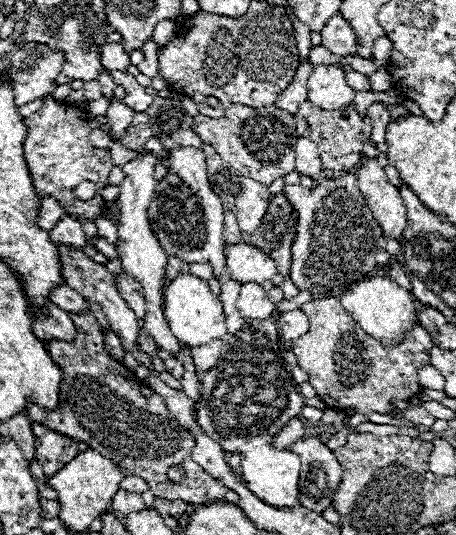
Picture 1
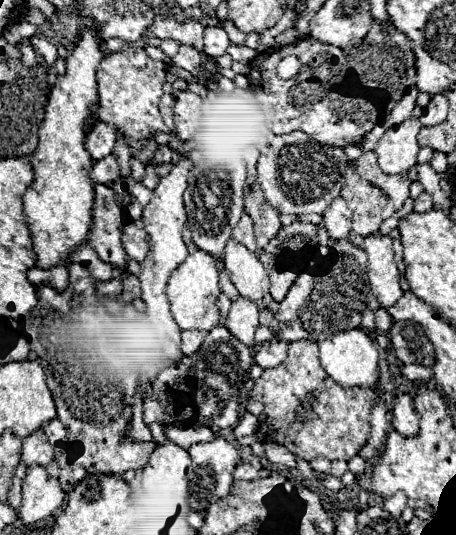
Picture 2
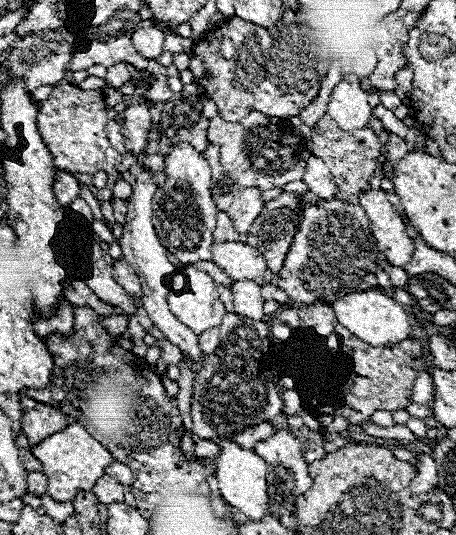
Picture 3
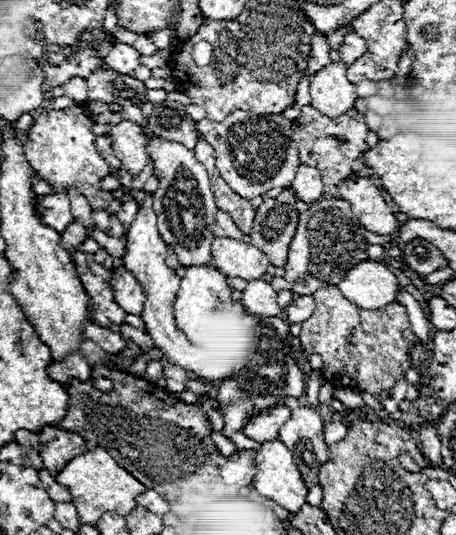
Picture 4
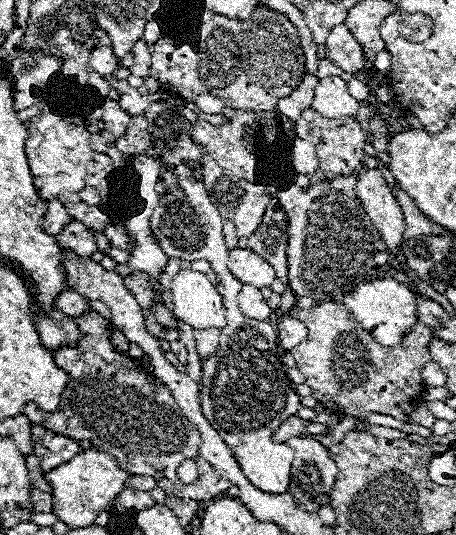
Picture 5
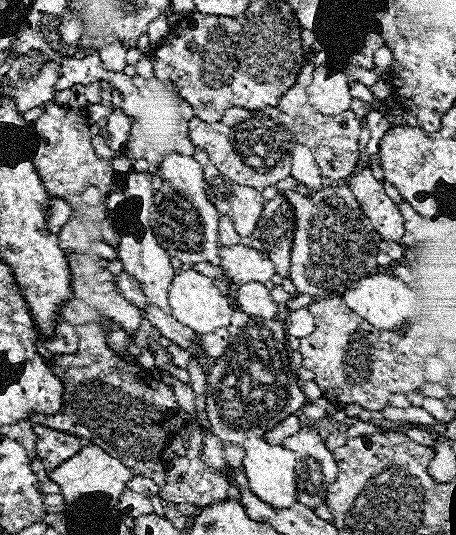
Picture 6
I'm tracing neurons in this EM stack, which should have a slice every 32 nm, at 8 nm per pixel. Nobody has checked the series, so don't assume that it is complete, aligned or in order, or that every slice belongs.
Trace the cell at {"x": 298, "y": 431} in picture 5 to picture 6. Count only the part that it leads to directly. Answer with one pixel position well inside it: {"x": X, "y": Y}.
{"x": 290, "y": 426}

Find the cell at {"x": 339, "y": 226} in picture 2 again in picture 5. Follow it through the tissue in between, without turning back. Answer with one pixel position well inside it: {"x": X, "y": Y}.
{"x": 306, "y": 161}

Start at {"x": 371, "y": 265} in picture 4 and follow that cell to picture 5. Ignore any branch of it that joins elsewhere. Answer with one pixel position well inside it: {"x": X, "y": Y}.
{"x": 384, "y": 307}

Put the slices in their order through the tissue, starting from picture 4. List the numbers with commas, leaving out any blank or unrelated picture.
4, 2, 3, 6, 1, 5

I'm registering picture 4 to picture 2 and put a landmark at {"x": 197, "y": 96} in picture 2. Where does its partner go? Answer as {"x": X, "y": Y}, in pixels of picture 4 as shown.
{"x": 130, "y": 121}

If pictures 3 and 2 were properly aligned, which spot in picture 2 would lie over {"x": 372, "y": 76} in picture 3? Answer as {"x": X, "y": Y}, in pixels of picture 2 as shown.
{"x": 433, "y": 131}

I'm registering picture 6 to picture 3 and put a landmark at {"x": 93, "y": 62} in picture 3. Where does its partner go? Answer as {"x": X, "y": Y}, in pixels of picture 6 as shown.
{"x": 73, "y": 80}

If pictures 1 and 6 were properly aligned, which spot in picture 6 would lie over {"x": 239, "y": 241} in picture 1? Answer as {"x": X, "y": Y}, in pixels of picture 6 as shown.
{"x": 236, "y": 245}

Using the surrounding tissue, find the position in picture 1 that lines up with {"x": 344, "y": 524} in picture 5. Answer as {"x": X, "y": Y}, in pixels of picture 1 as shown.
{"x": 349, "y": 526}

